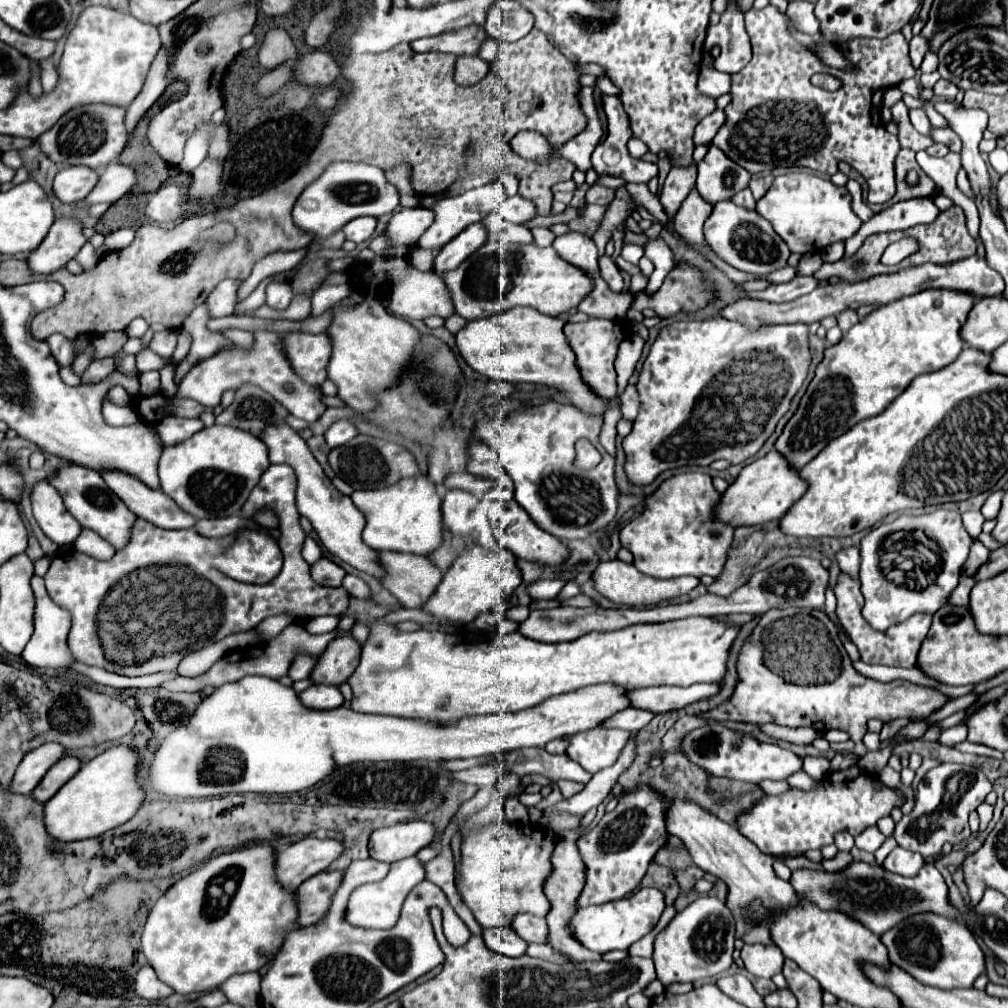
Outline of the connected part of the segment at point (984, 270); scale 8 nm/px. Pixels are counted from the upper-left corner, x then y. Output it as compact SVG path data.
M966 258L966 262L954 262L954 266L936 266L936 264L922 264L922 266L914 266L914 268L906 268L900 270L896 274L878 274L872 276L868 280L860 280L860 282L838 282L838 284L824 284L820 288L816 288L814 292L800 296L792 302L784 302L784 304L774 304L774 302L764 302L764 300L738 300L732 302L730 306L724 308L722 316L732 320L732 322L740 322L752 328L758 326L778 326L778 324L806 324L810 326L812 322L820 322L826 316L832 314L840 314L842 310L856 310L864 304L874 304L874 306L882 306L894 300L900 300L904 296L912 296L918 294L922 290L928 288L950 288L950 290L968 290L980 296L1000 296L1004 292L1006 282L1000 278L1000 274L996 270L992 270L990 266L986 266L984 258Z

